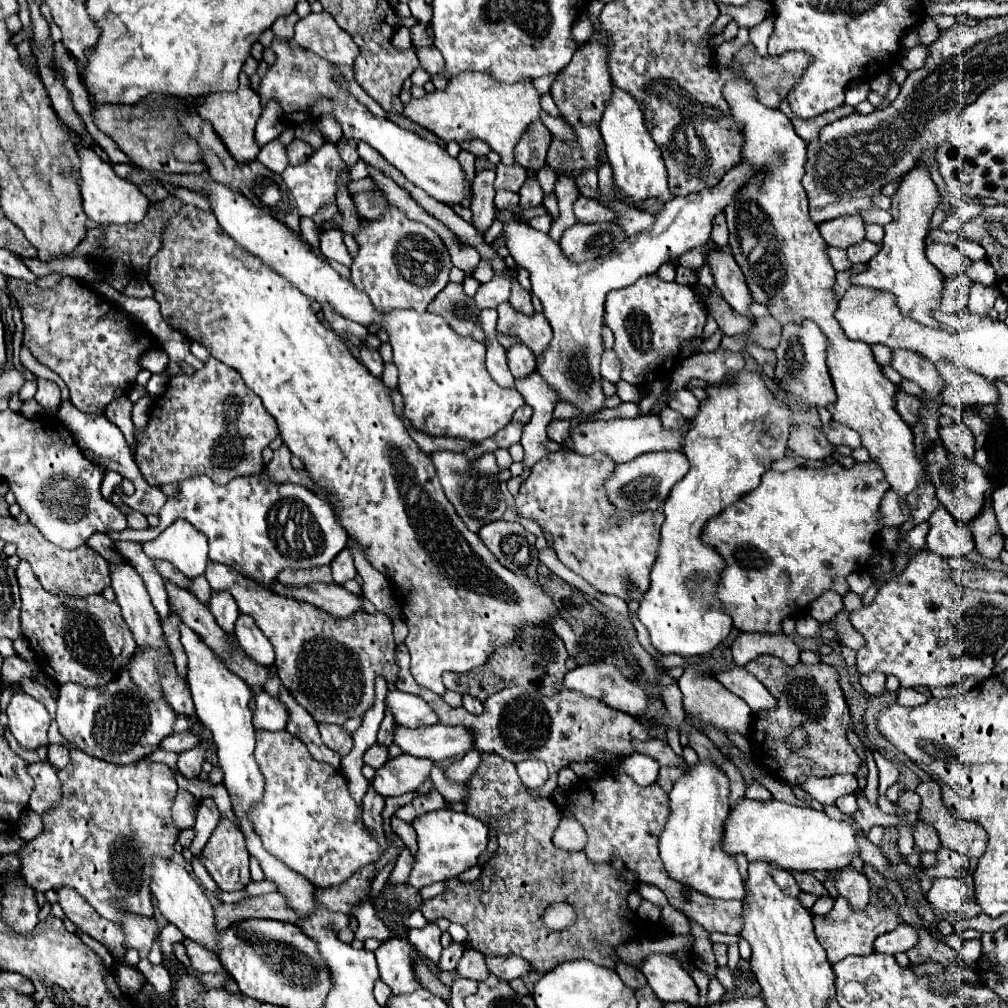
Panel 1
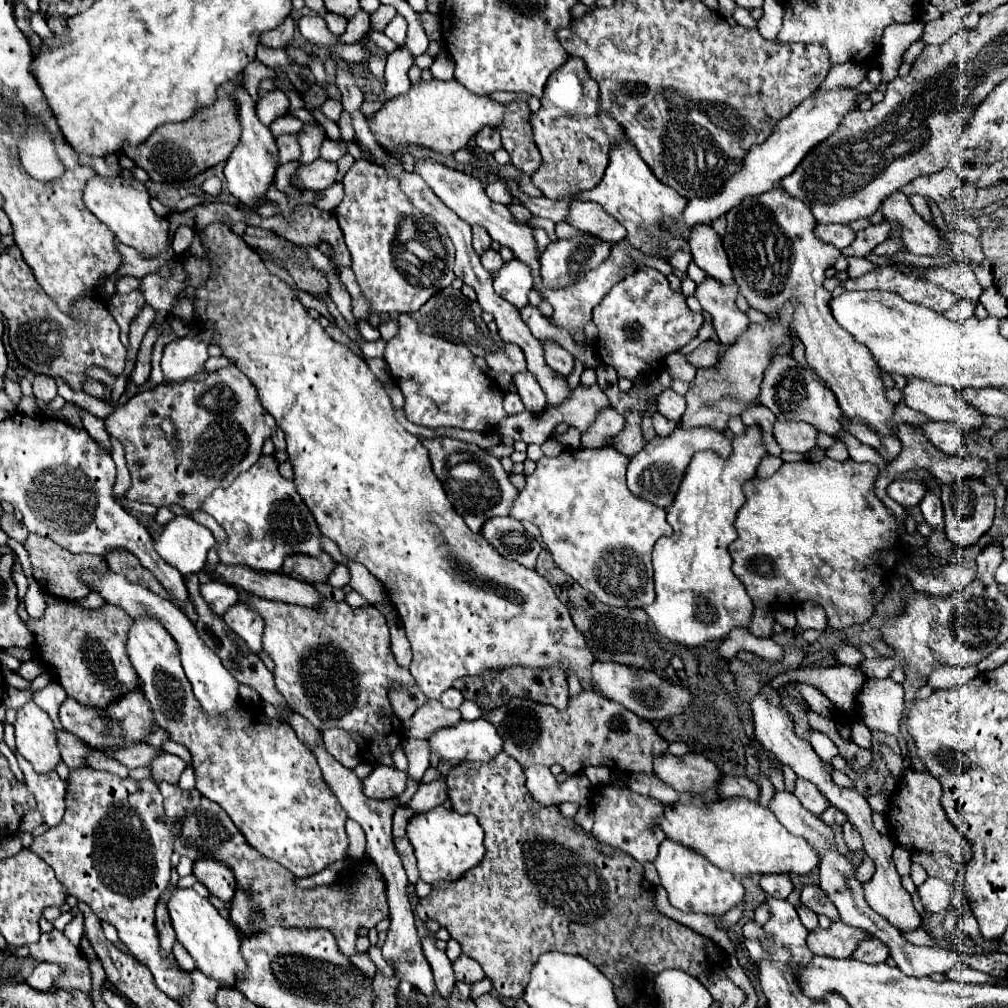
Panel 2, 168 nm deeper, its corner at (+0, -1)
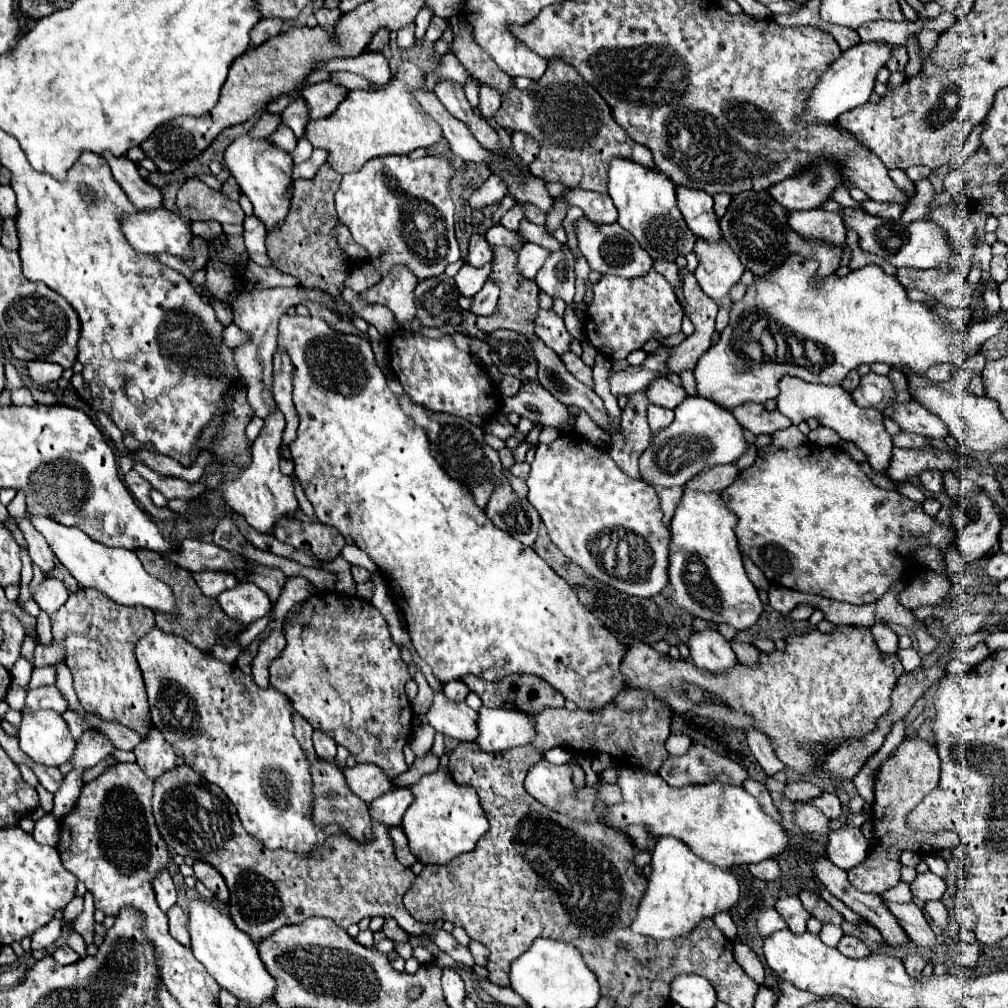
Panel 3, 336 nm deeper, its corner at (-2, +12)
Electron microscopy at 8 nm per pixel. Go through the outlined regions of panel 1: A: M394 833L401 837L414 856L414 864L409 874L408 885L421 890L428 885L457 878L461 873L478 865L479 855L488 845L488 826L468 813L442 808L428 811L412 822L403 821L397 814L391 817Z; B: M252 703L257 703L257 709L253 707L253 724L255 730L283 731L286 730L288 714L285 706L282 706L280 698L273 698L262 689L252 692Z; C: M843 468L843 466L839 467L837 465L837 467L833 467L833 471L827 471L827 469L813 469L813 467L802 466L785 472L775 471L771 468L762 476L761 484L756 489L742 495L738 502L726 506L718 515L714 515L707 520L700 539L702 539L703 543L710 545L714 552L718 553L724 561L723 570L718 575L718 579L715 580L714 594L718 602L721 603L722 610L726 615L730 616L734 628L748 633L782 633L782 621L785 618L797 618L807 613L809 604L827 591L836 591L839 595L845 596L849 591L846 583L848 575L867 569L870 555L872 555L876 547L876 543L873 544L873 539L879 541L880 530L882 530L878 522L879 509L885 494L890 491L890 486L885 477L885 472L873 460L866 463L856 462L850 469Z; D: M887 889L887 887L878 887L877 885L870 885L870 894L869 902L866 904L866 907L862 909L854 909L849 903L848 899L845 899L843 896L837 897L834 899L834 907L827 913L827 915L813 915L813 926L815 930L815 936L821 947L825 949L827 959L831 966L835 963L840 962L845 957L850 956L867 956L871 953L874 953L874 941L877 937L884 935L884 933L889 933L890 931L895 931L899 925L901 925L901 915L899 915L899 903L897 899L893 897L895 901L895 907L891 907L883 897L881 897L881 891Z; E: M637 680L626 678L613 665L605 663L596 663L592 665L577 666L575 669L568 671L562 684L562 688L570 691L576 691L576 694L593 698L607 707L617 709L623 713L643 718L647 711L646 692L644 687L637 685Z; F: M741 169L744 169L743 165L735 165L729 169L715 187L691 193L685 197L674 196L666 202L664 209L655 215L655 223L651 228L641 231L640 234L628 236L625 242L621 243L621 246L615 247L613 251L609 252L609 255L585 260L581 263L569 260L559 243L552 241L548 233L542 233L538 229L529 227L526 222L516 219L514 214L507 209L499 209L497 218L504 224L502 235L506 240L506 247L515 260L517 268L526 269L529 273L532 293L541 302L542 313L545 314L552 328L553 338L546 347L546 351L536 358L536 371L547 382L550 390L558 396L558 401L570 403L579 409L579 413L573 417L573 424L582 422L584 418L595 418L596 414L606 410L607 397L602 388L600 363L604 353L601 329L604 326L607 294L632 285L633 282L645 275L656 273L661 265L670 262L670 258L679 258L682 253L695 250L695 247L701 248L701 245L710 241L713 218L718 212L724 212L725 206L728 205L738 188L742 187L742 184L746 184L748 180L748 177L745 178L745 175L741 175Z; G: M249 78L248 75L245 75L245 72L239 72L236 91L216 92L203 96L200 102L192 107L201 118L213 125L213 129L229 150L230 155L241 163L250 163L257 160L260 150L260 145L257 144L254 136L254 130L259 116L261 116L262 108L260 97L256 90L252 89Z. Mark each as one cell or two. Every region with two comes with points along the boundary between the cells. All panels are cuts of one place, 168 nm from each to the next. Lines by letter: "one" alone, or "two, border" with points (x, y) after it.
A: two, border (412, 822), (417, 841), (417, 849), (414, 856)
B: one
C: one
D: one
E: one
F: one
G: one

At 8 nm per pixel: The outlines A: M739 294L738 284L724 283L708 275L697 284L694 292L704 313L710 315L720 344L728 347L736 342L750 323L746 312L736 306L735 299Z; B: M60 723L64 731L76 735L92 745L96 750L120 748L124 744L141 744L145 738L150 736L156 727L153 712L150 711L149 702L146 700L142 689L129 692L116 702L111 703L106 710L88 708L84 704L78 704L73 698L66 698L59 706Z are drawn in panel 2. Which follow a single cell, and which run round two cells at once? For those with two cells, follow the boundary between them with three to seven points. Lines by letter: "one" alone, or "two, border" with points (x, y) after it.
A: one
B: one

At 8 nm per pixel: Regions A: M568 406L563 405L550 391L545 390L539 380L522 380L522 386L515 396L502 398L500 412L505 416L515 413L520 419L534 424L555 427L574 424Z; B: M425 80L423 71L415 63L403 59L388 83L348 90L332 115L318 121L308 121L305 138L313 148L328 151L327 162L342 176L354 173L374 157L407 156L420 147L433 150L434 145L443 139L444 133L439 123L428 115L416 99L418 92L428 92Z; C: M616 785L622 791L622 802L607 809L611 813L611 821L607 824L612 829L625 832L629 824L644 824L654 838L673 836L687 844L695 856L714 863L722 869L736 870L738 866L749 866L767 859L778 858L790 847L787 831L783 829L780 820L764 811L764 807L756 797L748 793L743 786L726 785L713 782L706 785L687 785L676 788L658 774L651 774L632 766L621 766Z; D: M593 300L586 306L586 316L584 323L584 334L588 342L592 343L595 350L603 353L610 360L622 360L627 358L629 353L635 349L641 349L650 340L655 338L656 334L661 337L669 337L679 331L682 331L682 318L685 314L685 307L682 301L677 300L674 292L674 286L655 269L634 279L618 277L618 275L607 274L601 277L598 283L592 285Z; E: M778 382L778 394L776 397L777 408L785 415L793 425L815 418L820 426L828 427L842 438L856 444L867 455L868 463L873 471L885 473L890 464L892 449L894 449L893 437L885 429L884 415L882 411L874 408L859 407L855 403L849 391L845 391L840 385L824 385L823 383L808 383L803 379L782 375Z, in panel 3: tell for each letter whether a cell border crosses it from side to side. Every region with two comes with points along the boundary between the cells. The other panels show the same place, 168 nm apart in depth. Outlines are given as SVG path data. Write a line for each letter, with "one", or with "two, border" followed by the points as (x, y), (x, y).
A: one
B: one
C: one
D: one
E: one

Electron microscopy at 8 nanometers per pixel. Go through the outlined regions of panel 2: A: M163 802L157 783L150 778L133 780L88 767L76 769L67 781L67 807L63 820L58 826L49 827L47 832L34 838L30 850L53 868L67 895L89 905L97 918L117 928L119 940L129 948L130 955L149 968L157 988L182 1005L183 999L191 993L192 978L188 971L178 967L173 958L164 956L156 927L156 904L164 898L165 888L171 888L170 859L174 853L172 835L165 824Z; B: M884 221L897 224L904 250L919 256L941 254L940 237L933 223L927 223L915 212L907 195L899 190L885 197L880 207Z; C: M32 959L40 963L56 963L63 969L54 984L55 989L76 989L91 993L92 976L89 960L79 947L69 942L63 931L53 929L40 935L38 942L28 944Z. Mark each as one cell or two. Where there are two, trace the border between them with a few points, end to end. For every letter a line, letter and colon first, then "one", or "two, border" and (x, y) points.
A: one
B: one
C: one

